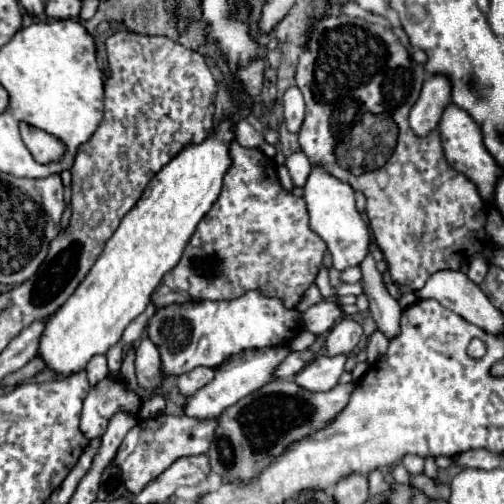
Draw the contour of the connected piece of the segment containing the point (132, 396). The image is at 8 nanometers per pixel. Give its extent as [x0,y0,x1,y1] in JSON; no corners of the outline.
[80,379,142,439]

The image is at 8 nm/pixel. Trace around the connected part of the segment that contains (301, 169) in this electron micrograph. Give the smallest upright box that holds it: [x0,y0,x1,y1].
[286,151,312,187]

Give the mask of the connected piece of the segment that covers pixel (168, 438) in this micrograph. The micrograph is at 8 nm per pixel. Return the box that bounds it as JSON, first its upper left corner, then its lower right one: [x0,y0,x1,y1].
[114,415,216,495]

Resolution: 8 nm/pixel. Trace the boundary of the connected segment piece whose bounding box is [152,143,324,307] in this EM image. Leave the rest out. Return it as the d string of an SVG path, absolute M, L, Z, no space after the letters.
M238 143L230 147L232 167L224 177L224 187L212 209L200 221L196 233L192 235L180 263L164 275L158 289L152 293L152 303L156 307L166 307L172 303L186 303L188 295L192 299L236 299L250 289L260 289L268 295L276 295L286 307L294 307L304 291L314 283L324 257L324 241L310 229L308 211L304 199L286 193L276 177L276 163L268 161L262 151L246 149Z

